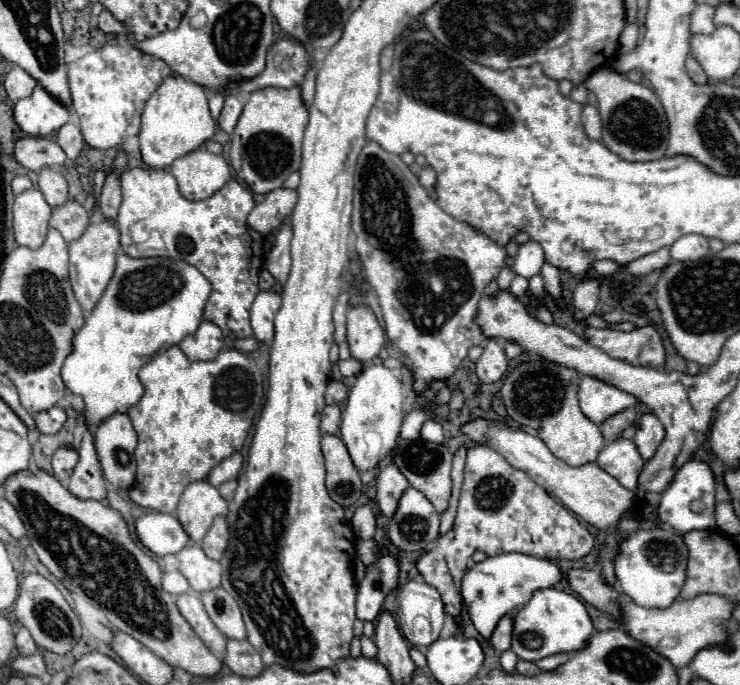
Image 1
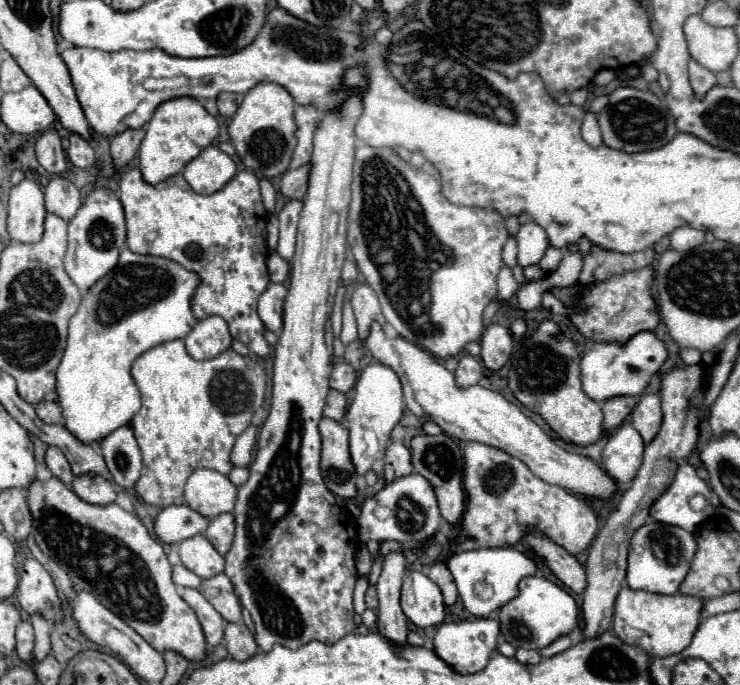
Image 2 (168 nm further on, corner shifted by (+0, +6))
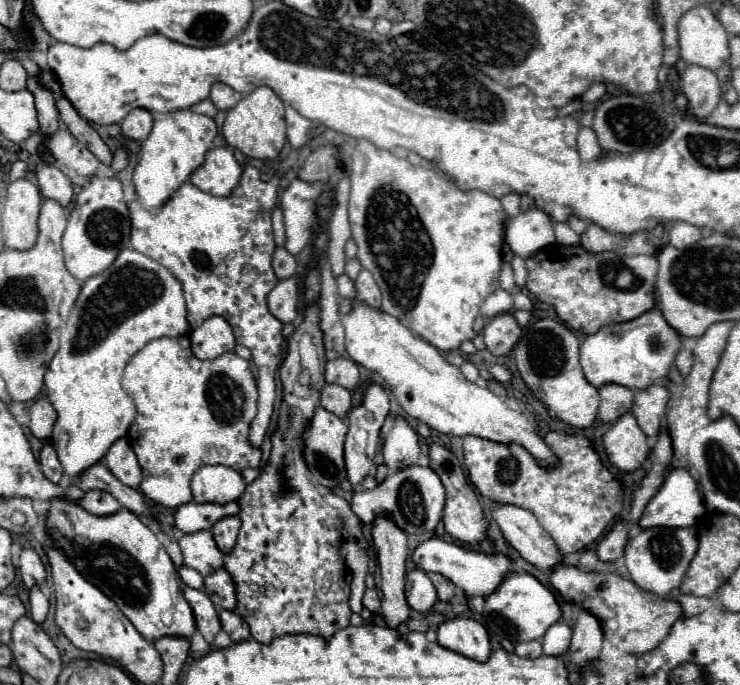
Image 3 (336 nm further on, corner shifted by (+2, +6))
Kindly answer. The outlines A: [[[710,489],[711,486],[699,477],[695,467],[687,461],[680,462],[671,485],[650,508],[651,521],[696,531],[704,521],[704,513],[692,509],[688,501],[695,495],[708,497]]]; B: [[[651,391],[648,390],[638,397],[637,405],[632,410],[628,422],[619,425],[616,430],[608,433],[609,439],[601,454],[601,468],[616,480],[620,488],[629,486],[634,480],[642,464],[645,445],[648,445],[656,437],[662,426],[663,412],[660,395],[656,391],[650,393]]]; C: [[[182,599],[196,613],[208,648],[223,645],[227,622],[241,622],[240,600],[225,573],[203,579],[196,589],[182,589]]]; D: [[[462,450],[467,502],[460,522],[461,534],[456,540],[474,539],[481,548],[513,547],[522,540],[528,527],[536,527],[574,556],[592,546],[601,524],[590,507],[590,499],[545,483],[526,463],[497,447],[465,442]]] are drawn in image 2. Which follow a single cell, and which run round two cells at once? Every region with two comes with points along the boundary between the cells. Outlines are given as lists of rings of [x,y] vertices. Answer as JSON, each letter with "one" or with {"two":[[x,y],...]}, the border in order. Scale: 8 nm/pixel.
{"A":"one","B":{"two":[[627,422],[635,429],[645,444]]},"C":{"two":[[197,588],[211,605],[226,622]]},"D":"one"}

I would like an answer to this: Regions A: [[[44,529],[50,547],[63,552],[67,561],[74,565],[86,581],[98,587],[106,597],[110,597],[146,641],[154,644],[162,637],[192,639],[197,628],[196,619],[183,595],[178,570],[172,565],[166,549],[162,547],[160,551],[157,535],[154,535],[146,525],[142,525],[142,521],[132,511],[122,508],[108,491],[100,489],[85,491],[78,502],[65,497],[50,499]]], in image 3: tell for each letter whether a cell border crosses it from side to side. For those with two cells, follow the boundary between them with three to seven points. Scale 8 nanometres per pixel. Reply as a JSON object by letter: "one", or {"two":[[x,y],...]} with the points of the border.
{"A":{"two":[[77,504],[99,515],[109,514],[121,508]]}}

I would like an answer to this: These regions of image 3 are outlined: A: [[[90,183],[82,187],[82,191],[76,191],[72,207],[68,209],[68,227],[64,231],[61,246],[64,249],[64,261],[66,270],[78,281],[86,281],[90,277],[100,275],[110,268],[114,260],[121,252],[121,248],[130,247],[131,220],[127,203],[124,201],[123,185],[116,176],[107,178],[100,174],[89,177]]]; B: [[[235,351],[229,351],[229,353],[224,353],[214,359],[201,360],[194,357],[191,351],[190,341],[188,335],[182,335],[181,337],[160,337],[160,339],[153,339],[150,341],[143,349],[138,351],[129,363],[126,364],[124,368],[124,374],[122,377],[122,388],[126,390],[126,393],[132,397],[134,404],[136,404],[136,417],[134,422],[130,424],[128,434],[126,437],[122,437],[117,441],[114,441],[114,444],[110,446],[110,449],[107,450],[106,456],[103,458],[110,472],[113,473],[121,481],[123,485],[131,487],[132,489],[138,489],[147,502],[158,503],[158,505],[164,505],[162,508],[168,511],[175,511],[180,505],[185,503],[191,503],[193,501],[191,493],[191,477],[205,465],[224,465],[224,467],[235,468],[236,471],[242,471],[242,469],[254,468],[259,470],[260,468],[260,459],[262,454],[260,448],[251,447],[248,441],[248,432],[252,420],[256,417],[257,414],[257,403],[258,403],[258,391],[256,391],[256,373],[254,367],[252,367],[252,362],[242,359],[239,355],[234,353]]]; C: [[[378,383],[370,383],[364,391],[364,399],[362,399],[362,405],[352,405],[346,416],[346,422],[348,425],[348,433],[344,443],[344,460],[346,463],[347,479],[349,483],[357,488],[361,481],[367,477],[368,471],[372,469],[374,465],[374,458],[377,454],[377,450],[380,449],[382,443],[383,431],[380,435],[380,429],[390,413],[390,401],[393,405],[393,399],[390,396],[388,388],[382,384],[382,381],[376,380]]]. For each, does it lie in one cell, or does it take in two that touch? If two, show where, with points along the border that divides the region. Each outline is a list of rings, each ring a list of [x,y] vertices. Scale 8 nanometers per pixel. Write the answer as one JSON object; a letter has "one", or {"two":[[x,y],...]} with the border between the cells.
{"A":"one","B":{"two":[[126,437],[135,454],[142,475],[138,488]]},"C":"one"}

